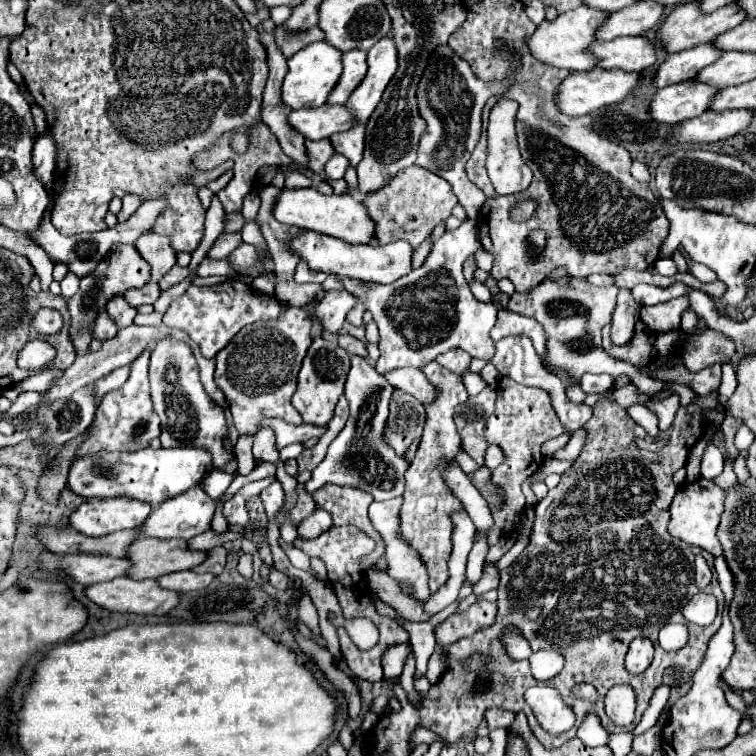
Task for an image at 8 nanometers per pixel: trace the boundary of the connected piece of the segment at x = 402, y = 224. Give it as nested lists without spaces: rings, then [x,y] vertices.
[[[416,165],[400,171],[390,181],[390,185],[384,187],[384,191],[372,193],[372,197],[364,199],[364,205],[370,209],[372,219],[376,221],[376,239],[380,243],[394,243],[402,239],[408,241],[414,249],[432,233],[440,221],[446,221],[452,215],[456,203],[458,199],[452,193],[448,181]]]

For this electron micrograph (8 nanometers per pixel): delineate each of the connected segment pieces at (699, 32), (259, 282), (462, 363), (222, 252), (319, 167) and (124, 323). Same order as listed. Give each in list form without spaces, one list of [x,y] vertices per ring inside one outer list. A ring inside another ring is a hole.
[[[690,1],[690,3],[684,3],[684,5],[676,7],[668,15],[668,19],[664,21],[664,25],[658,31],[658,39],[664,43],[664,49],[668,53],[678,53],[678,51],[684,51],[684,49],[692,49],[700,43],[712,43],[718,35],[722,35],[728,29],[740,25],[744,19],[746,19],[746,13],[736,3],[732,3],[724,9],[716,9],[714,13],[702,13],[698,1]]]
[[[258,275],[252,281],[252,287],[264,295],[274,295],[274,277],[270,275]]]
[[[460,349],[448,351],[448,353],[444,353],[444,357],[442,355],[438,357],[438,363],[442,363],[442,367],[446,367],[446,369],[452,369],[452,373],[456,373],[456,375],[464,375],[470,369],[470,361],[472,361],[472,357]],[[448,355],[452,355],[452,359],[448,359]]]
[[[241,233],[222,234],[209,250],[208,256],[217,260],[227,259],[230,253],[242,243]]]
[[[306,139],[306,152],[309,158],[308,167],[323,177],[323,164],[335,153],[330,139],[320,139],[320,141],[308,141]]]
[[[118,295],[118,297],[112,297],[110,301],[108,301],[108,305],[106,305],[106,311],[108,311],[108,315],[116,321],[116,325],[122,329],[122,327],[128,327],[128,325],[132,325],[132,321],[134,321],[134,317],[136,317],[136,307],[132,307],[126,299],[124,299],[124,295]]]

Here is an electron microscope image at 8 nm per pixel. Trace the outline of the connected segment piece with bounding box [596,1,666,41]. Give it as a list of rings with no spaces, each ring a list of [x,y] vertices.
[[[638,1],[636,5],[624,7],[608,17],[608,23],[598,29],[598,41],[610,41],[624,35],[644,35],[656,27],[664,15],[664,5],[656,1]]]

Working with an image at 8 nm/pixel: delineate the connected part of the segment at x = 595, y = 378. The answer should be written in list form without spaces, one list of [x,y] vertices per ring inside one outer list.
[[[584,375],[582,383],[586,385],[586,393],[604,393],[612,387],[614,379],[610,375]]]

